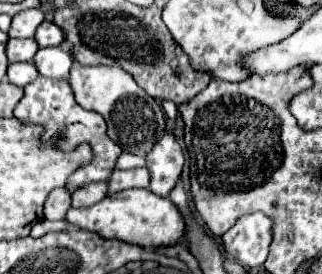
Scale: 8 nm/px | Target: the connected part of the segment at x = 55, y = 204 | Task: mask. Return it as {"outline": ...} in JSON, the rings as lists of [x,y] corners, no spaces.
{"outline":[[[57,188],[49,192],[43,212],[47,220],[63,220],[69,208],[71,208],[71,194],[65,188]]]}

